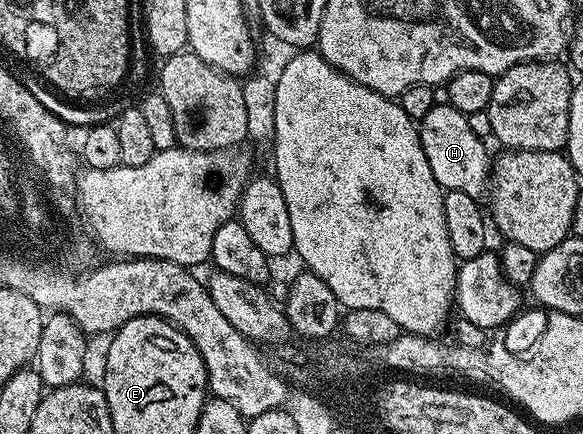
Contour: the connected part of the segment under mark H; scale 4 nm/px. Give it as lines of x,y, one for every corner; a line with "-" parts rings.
446,101
436,102
425,117
418,120
419,147
425,149
425,161
429,161
429,169
433,169
433,177
437,177
440,188
444,192
464,191
479,197
488,190
491,173
492,156
487,156
488,144
469,129
466,115
462,115
456,107

